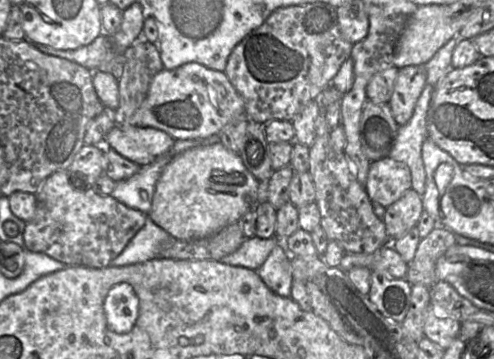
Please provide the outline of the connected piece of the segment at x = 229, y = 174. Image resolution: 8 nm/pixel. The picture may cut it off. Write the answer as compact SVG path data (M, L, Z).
M221 142L208 146L199 146L188 149L180 154L177 154L164 167L156 183L151 209L148 212L147 216L157 226L159 226L160 228L165 230L168 234L170 234L172 237L178 240L191 241L196 239L207 238L215 235L216 233L227 227L228 225L237 222L247 211L251 209L255 209L255 207L258 205L257 203L258 189L259 189L259 181L247 170L238 153L228 150L227 148L224 147L224 145Z

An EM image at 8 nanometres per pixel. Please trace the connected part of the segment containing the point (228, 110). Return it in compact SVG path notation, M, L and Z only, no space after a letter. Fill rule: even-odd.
M189 62L172 70L164 68L151 78L147 95L133 116L133 125L162 130L175 140L191 140L217 135L228 122L238 117L247 117L244 100L225 73Z

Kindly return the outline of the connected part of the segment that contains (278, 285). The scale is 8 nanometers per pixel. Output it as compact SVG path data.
M281 242L256 270L264 284L275 294L290 297L293 281L291 254Z

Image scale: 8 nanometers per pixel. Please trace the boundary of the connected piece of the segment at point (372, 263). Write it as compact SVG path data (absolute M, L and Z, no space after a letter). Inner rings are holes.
M391 243L382 246L373 253L345 253L339 267L345 271L354 267L366 267L369 270L384 271L395 279L406 278L408 271L408 264Z

